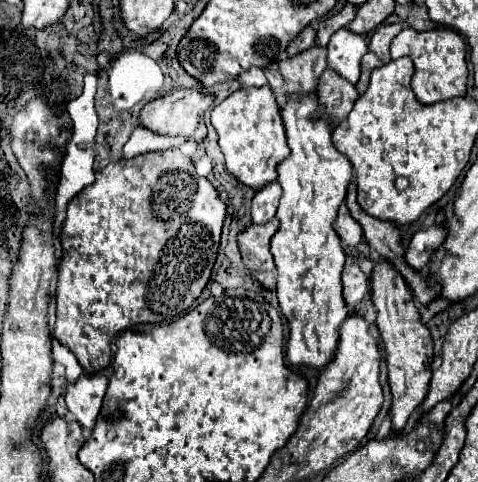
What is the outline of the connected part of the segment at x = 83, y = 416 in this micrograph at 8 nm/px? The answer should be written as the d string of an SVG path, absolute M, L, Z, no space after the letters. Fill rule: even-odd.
M82 375L76 383L68 385L64 395L68 411L76 415L78 423L84 429L94 429L106 393L106 385L108 379L102 375Z

